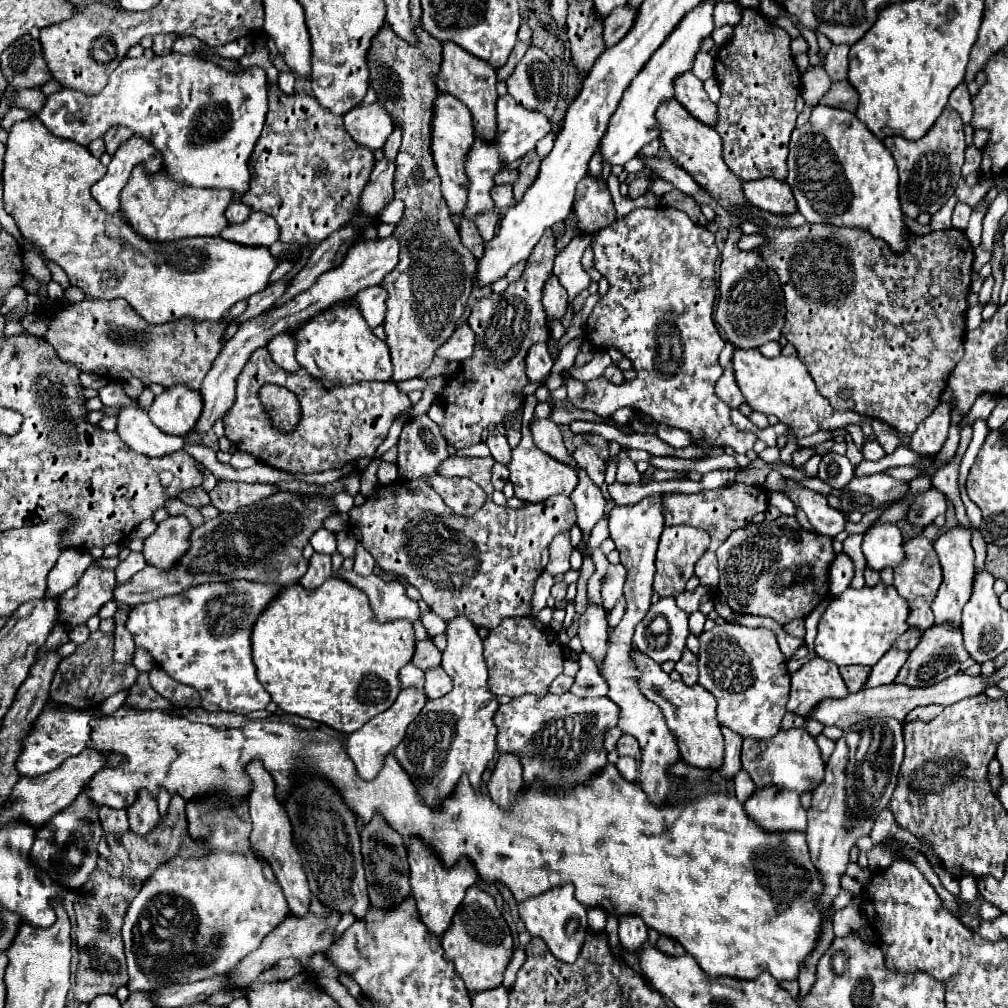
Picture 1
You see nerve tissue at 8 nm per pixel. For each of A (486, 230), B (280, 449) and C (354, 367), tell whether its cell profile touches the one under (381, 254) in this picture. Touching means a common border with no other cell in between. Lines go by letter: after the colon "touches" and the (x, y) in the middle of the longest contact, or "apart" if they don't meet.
A: apart
B: touches (237, 378)
C: touches (317, 313)

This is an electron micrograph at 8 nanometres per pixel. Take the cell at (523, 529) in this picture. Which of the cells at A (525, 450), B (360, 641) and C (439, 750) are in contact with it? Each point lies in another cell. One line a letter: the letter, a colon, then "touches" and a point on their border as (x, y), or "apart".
A: touches (548, 497)
B: apart
C: touches (467, 619)

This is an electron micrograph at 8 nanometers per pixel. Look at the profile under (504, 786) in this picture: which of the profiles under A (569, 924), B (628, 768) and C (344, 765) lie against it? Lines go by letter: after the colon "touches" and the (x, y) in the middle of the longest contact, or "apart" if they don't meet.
A: apart
B: apart
C: touches (499, 805)

